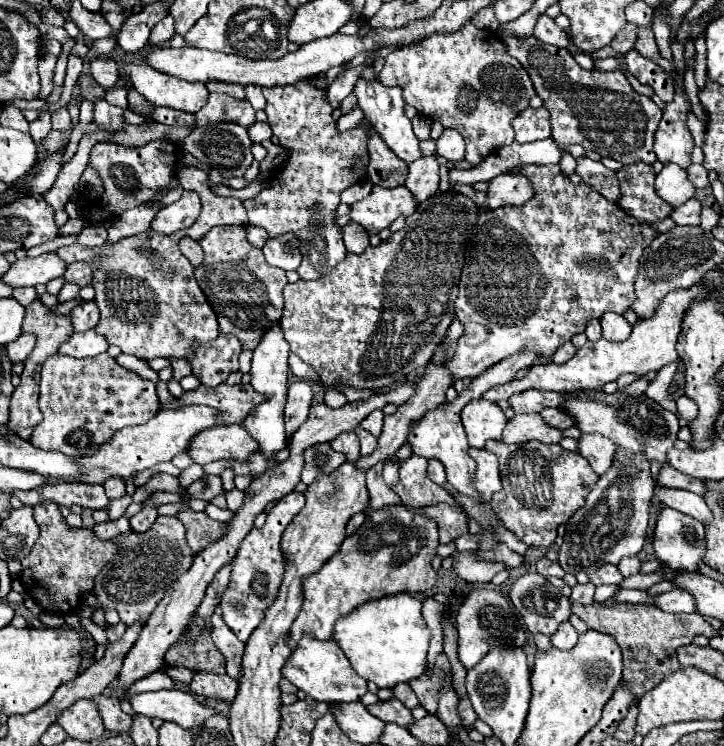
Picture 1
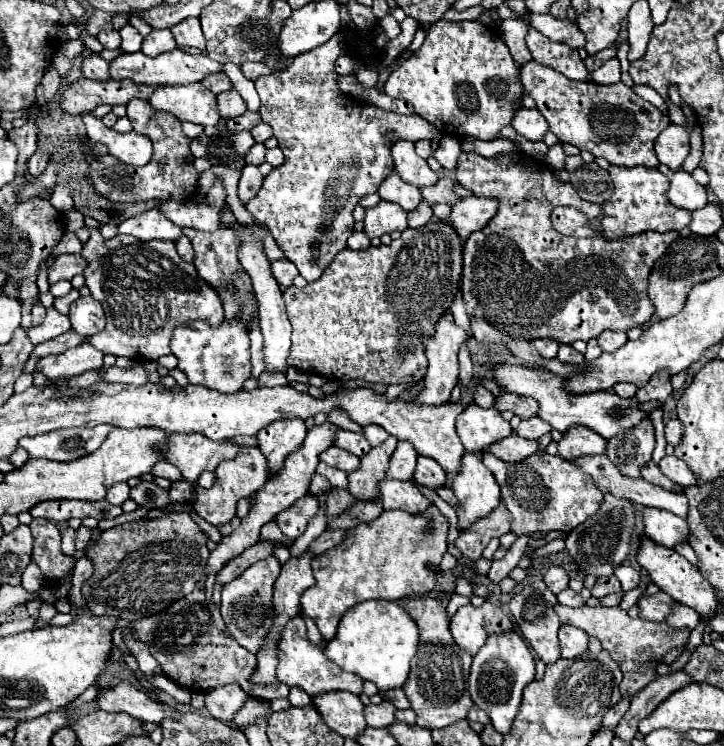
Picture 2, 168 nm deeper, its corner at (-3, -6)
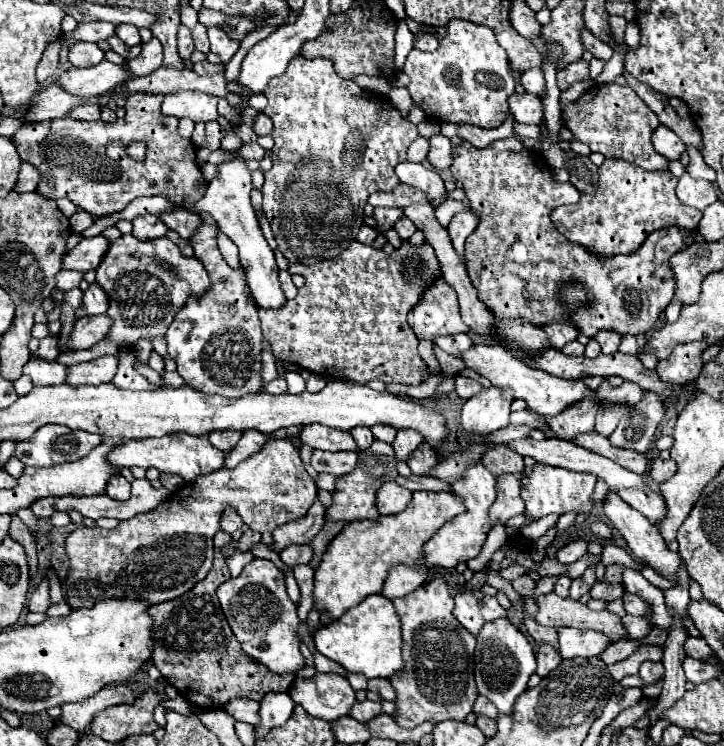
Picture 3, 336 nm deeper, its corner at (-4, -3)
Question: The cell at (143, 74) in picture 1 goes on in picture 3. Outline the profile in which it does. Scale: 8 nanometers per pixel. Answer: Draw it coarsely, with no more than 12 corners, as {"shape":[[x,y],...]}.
{"shape":[[199,91],[165,95],[163,115],[217,119],[217,97]]}

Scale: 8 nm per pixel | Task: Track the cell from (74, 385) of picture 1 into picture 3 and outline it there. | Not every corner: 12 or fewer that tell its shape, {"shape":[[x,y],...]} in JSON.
{"shape":[[45,425],[17,443],[33,467],[83,459],[101,435]]}

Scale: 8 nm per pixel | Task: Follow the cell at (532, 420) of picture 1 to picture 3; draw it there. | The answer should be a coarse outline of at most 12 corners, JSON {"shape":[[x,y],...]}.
{"shape":[[489,445],[483,465],[499,477],[521,473],[523,457]]}

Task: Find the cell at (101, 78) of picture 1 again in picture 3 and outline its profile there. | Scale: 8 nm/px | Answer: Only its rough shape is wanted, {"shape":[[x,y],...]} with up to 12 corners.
{"shape":[[73,43],[73,67],[91,67],[105,59],[97,43]]}

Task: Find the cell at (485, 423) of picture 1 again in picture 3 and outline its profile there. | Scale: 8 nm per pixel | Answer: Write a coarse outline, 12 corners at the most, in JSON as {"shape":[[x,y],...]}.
{"shape":[[487,387],[463,405],[461,425],[489,435],[509,425],[511,391]]}

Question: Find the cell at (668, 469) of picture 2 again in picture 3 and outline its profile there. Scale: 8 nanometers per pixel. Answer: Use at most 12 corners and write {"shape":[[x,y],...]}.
{"shape":[[651,459],[649,477],[665,483],[677,471],[673,459]]}

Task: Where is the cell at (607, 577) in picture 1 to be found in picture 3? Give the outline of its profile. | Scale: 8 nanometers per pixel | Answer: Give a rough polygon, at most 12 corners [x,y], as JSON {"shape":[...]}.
{"shape":[[597,581],[589,595],[615,601],[623,597],[619,583]]}

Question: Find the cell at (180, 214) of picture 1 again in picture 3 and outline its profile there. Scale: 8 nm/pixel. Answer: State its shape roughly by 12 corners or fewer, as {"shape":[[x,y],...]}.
{"shape":[[141,215],[131,231],[139,241],[165,237],[157,215]]}

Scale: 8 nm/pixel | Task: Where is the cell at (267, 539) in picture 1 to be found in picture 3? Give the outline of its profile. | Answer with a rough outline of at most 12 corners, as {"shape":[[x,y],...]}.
{"shape":[[271,561],[219,585],[237,641],[273,673],[305,667],[297,605]]}

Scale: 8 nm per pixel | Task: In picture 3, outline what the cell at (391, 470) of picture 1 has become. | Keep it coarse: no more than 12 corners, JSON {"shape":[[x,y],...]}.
{"shape":[[415,429],[397,431],[393,441],[395,457],[407,461],[423,443]]}

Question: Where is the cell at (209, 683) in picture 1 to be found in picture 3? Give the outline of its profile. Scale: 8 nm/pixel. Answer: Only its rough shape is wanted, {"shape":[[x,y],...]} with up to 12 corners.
{"shape":[[233,699],[225,711],[237,721],[259,725],[259,703]]}

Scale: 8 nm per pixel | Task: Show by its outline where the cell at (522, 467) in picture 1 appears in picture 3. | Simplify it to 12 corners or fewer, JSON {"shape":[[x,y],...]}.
{"shape":[[535,463],[521,499],[533,519],[595,509],[595,475]]}

